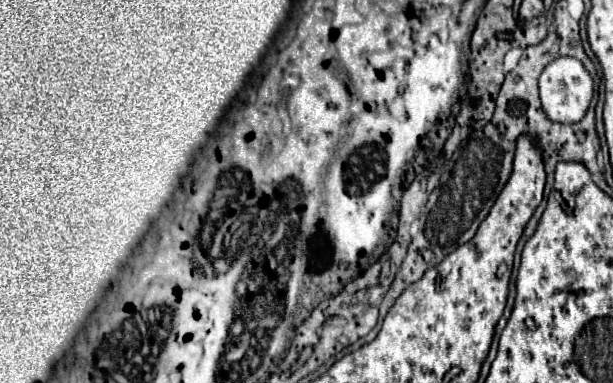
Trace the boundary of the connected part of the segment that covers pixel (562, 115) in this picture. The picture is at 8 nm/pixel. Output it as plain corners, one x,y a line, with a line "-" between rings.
558,57
554,59
540,75
540,101
544,113
558,123
578,123
592,101
594,81
584,65
574,57

